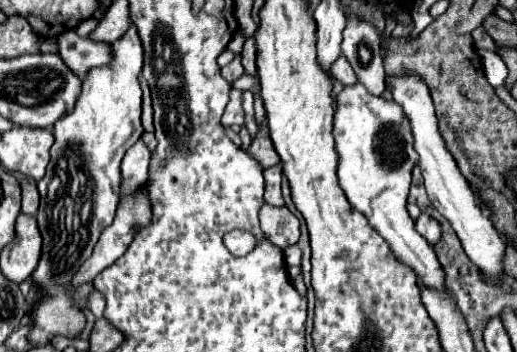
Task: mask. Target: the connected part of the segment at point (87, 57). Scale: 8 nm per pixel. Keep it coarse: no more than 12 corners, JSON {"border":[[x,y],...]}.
{"border":[[59,36],[59,56],[79,78],[113,60],[111,44]]}

